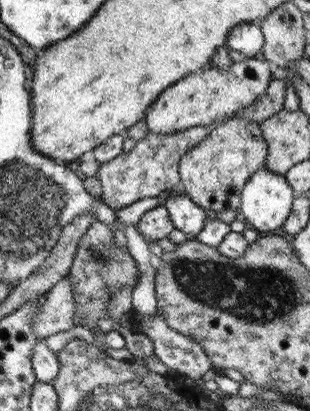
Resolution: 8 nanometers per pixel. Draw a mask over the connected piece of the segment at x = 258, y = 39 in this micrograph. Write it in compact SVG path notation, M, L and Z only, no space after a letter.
M242 22L236 24L227 33L225 45L246 58L253 56L261 51L263 45L263 35L260 26L253 22Z

